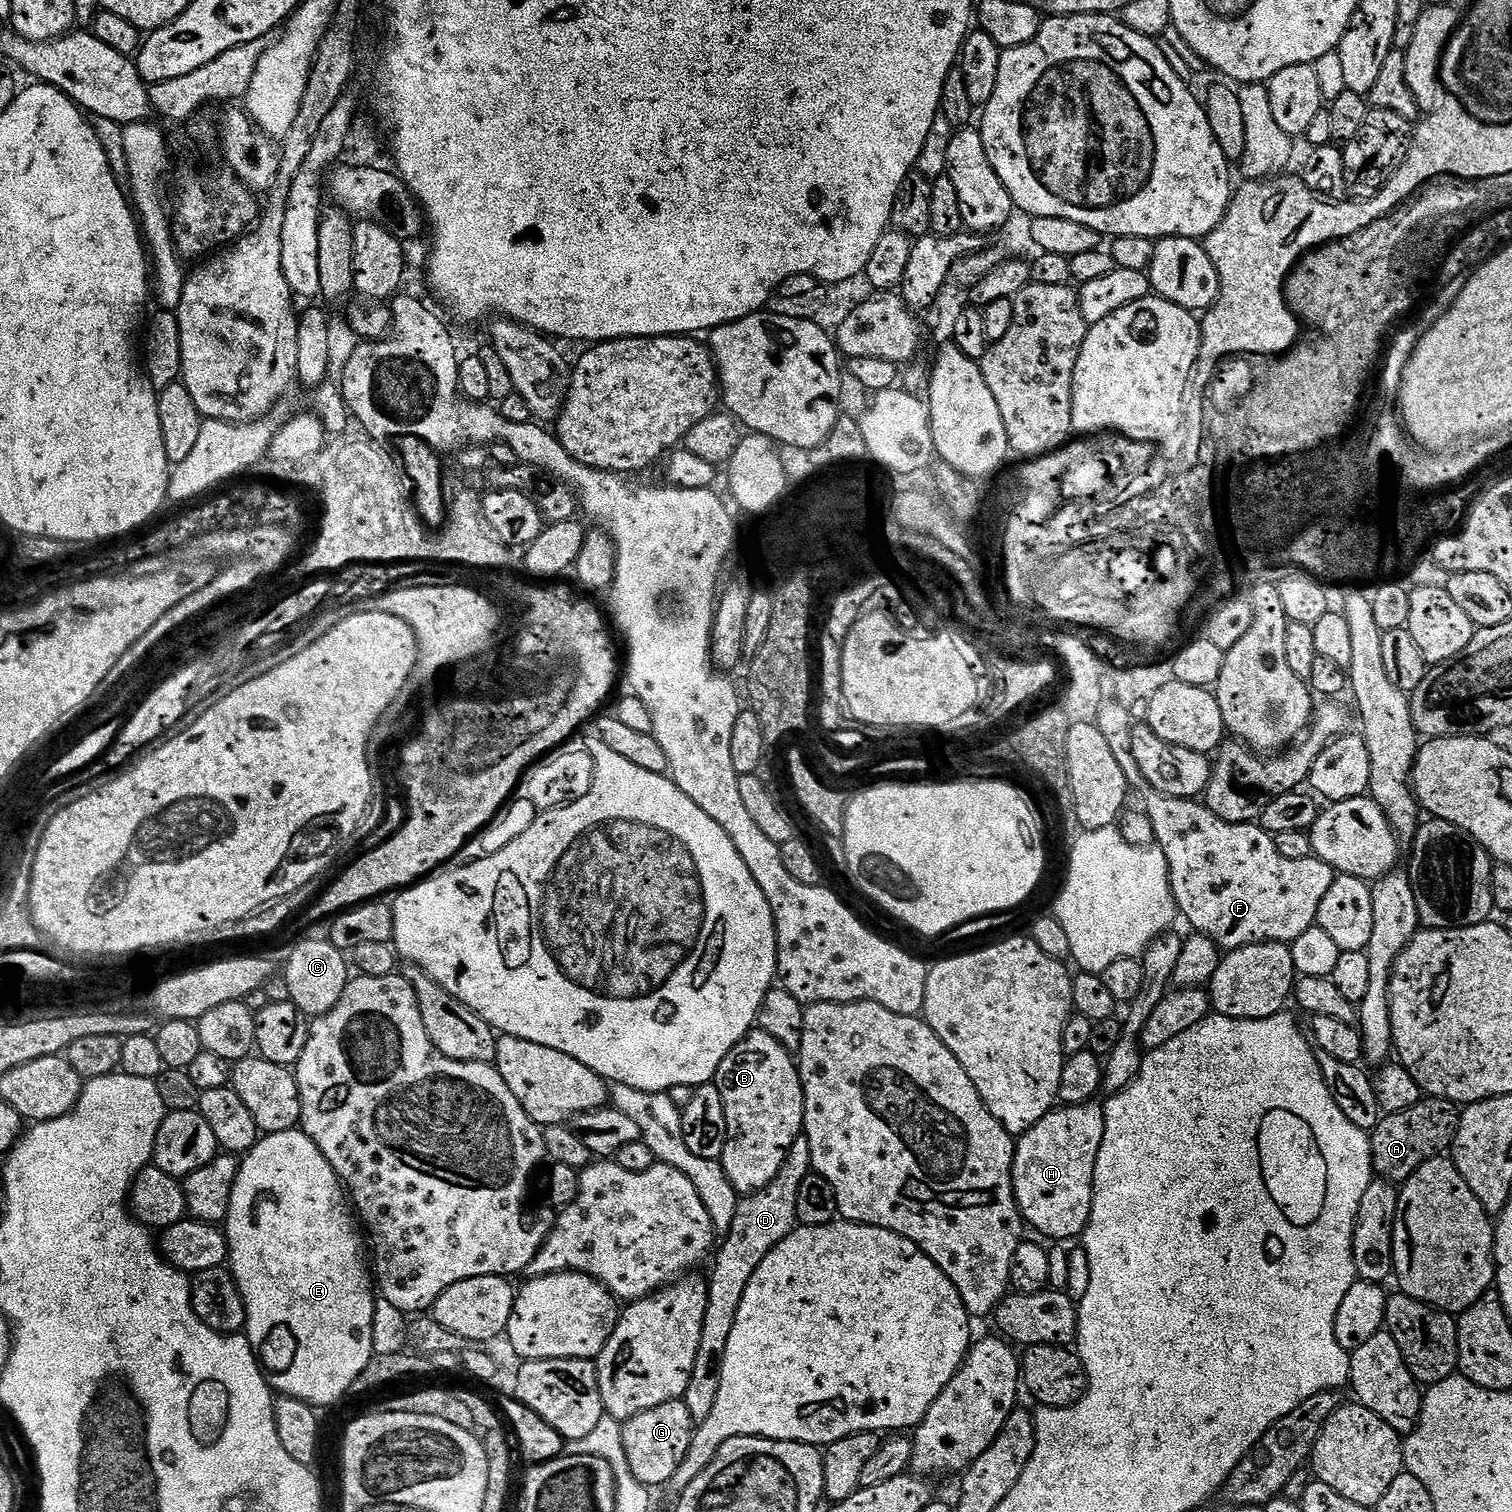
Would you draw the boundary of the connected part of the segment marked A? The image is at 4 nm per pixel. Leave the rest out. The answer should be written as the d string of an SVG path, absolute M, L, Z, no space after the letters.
M1424 1098L1411 1108L1385 1115L1385 1120L1370 1132L1375 1175L1388 1182L1403 1182L1410 1179L1426 1161L1439 1157L1443 1153L1440 1151L1449 1147L1458 1120L1452 1108L1454 1104L1451 1100Z

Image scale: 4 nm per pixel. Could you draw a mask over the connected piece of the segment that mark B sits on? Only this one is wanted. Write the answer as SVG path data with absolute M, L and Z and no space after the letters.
M753 1031L725 1058L716 1080L728 1127L724 1173L740 1194L768 1187L788 1159L793 1141L804 1130L804 1087L797 1061L774 1037L760 1031Z

